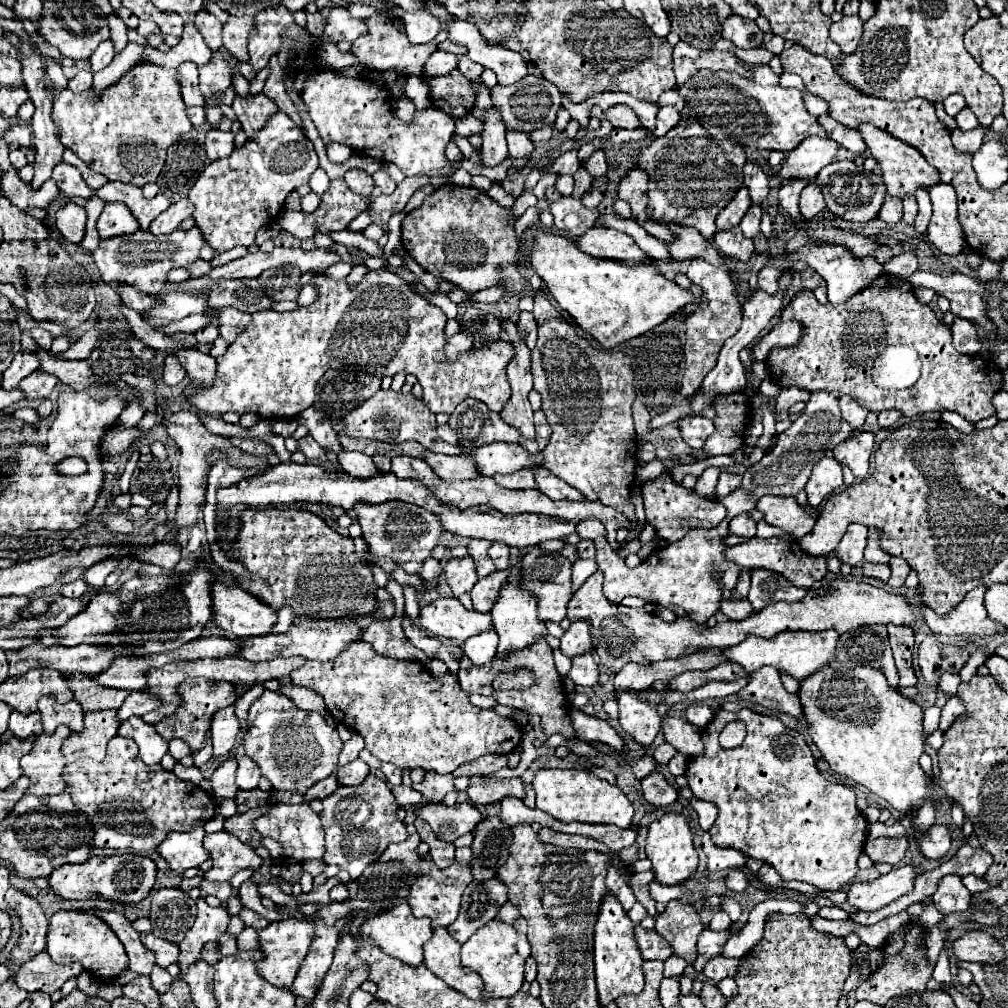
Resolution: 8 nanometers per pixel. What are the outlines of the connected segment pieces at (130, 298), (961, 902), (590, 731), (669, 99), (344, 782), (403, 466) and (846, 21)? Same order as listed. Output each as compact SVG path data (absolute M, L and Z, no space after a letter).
M121 284L121 286L115 286L115 292L121 296L121 302L129 308L135 308L137 312L143 312L147 308L153 308L157 302L155 296L147 296L143 292L139 292L137 288L133 286L127 286L127 284Z
M943 876L939 880L937 892L931 898L941 914L963 912L963 910L969 910L971 906L971 894L963 886L959 876Z
M571 710L571 718L573 718L573 728L575 728L575 736L583 742L605 742L615 750L623 750L623 738L609 726L609 722L599 720L595 716L589 716L581 710Z
M671 89L661 94L657 104L659 104L659 107L672 105L682 111L686 104L686 100L680 97L675 89Z
M357 758L357 760L341 766L335 778L337 778L339 786L359 786L367 774L369 774L369 766L361 758Z
M397 456L397 458L393 458L391 472L399 478L415 478L415 480L423 482L423 486L429 488L429 490L433 490L439 484L439 478L433 474L431 466L425 460L419 460L419 458Z
M843 16L831 24L831 40L839 44L843 54L853 54L863 34L863 20L859 16Z

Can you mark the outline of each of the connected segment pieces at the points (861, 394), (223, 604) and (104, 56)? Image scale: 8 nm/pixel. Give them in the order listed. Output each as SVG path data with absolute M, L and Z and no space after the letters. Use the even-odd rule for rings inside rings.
M881 274L871 286L837 306L819 304L811 290L799 292L781 312L781 320L795 320L803 326L803 336L795 346L773 348L767 356L771 382L781 388L797 386L809 392L829 390L837 398L849 394L871 412L895 408L909 418L923 412L951 410L975 424L995 414L991 400L995 392L1003 388L1001 368L995 368L991 358L957 352L951 344L951 330L939 322L929 306L915 298L913 286L903 278ZM887 344L911 344L911 348L919 352L923 372L919 372L919 380L915 380L911 388L891 392L891 388L879 388L879 384L871 380L871 360L875 360Z
M213 580L211 584L213 620L219 628L237 638L265 636L273 630L277 622L277 612L273 608L239 586L229 586L223 580Z
M111 40L101 42L99 48L93 52L93 56L89 58L89 62L91 62L91 70L93 70L93 72L103 70L103 68L113 60L113 56L115 56L115 52L113 52L113 42L111 42Z

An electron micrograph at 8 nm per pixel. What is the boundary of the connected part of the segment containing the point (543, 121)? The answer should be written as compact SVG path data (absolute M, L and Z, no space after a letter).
M527 76L513 86L497 84L495 88L491 88L491 96L499 96L499 110L501 110L505 126L513 130L517 128L525 134L531 134L533 130L539 130L547 124L553 124L561 107L561 93L555 84L551 84L545 78L537 78L537 76Z

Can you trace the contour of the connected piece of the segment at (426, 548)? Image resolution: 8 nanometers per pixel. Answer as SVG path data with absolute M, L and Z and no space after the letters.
M387 502L387 504L357 504L355 514L363 528L363 540L369 546L369 552L375 556L393 558L407 574L419 574L423 560L429 558L431 550L439 544L439 536L443 532L437 516L427 512L421 506L405 504L405 502Z

